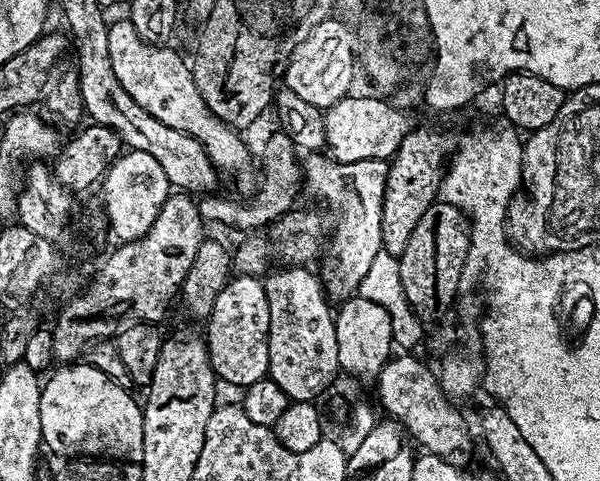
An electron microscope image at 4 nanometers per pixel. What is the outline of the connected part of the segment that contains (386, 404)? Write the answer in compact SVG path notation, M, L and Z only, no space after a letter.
M398 353L387 359L382 367L382 372L378 374L376 386L378 386L378 399L382 402L382 407L387 416L398 420L406 429L406 434L423 452L435 455L441 459L446 459L450 463L461 464L462 447L470 443L470 431L466 428L466 419L457 411L455 404L447 399L442 386L438 383L438 376L433 370L429 371L414 353Z

